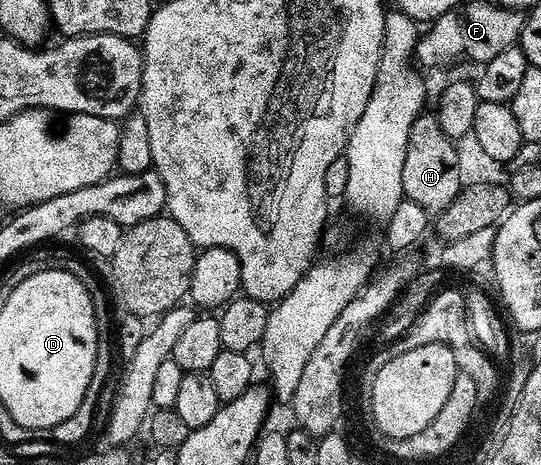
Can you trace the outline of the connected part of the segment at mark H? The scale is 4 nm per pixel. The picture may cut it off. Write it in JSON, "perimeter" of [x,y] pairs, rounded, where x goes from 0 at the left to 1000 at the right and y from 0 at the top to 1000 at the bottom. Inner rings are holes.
{"perimeter":[[[780,243],[758,273],[758,303],[750,312],[750,346],[743,346],[743,406],[747,426],[780,441],[793,458],[811,458],[847,424],[854,400],[850,387],[850,333],[843,327],[845,310],[824,286],[817,286],[817,269],[810,269],[804,243]]]}

